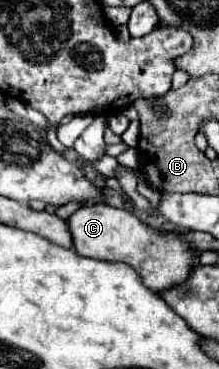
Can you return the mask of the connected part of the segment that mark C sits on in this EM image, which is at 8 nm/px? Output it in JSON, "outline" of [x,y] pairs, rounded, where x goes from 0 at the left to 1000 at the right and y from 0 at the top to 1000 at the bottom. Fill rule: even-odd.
{"outline":[[[489,550],[379,556],[306,593],[306,610],[333,637],[333,675],[361,691],[461,707],[580,713],[644,745],[653,767],[717,794],[845,767],[845,756],[863,756],[872,729],[890,724],[900,680],[872,675],[872,664],[826,642],[826,631],[744,631],[735,621],[653,604],[616,577],[507,561]]]}

